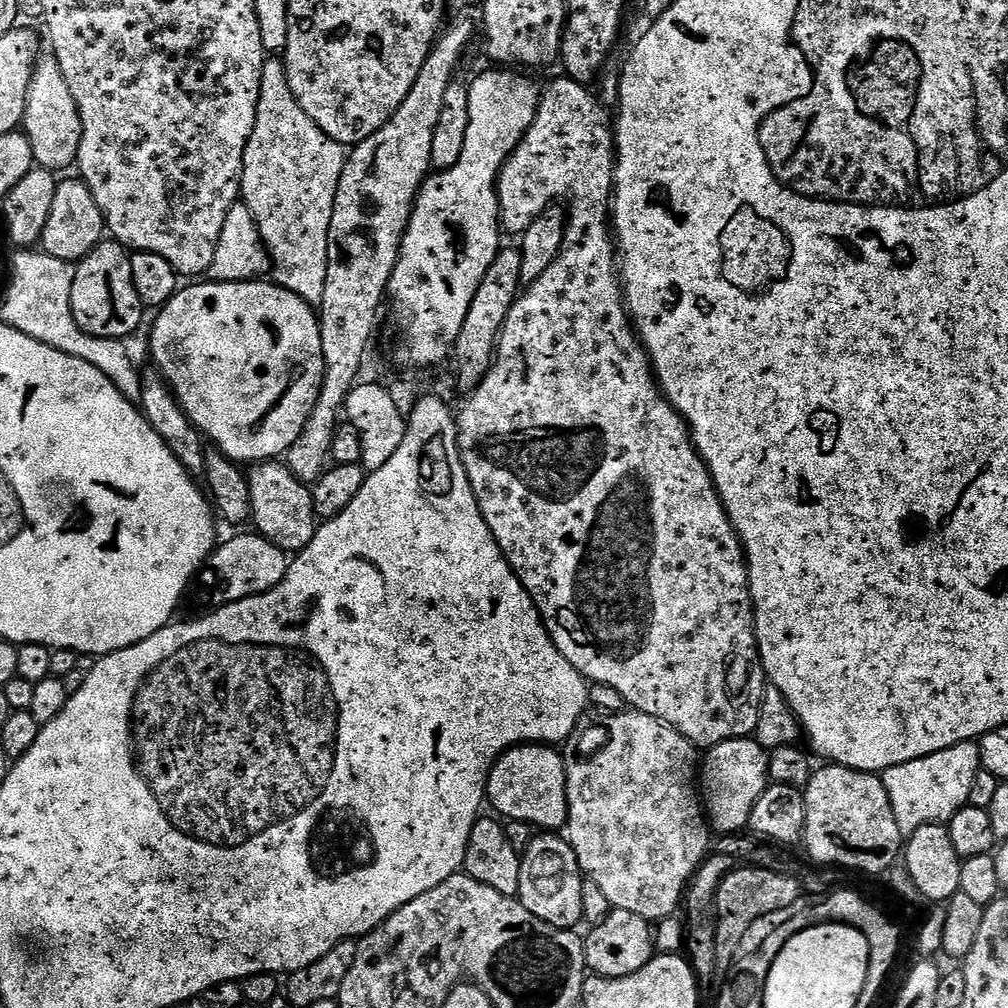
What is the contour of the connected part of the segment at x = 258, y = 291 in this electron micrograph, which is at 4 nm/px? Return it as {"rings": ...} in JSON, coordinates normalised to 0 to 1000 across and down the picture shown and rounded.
{"rings":[[[252,277],[233,282],[198,281],[202,280],[188,281],[190,282],[188,286],[180,285],[175,293],[170,294],[166,302],[154,311],[155,318],[151,321],[151,357],[155,361],[152,362],[162,371],[163,378],[175,392],[180,407],[187,412],[187,418],[193,425],[197,425],[199,430],[218,445],[220,451],[227,452],[229,456],[242,462],[257,457],[273,457],[281,453],[287,442],[296,435],[296,431],[300,431],[300,423],[304,423],[312,407],[312,399],[315,399],[315,391],[319,387],[321,356],[314,307],[300,296],[296,296],[296,292],[279,286],[273,280],[259,280],[257,277]]]}

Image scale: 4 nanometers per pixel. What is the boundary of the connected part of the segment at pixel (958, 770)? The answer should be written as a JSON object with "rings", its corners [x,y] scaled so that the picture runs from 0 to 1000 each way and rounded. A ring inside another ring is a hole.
{"rings":[[[962,734],[942,740],[942,744],[931,744],[931,748],[907,752],[907,756],[895,756],[895,760],[879,763],[875,773],[893,826],[903,827],[920,817],[943,813],[951,802],[959,799],[966,772],[973,764],[971,737]]]}

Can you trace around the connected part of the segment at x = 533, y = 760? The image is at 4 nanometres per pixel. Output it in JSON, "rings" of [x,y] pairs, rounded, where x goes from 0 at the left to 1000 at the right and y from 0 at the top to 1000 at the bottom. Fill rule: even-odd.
{"rings":[[[518,738],[514,742],[505,742],[493,754],[484,767],[484,785],[482,794],[489,798],[501,814],[517,813],[532,823],[556,823],[563,816],[563,789],[562,788],[562,754],[556,751],[551,741],[543,738]]]}

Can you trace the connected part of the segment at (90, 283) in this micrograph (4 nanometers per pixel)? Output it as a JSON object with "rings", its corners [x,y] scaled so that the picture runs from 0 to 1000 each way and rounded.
{"rings":[[[110,237],[100,238],[99,243],[74,263],[73,284],[69,288],[71,311],[77,323],[93,335],[123,337],[139,325],[145,307],[139,301],[137,288],[133,288],[133,271],[129,269],[131,255],[128,247]]]}

